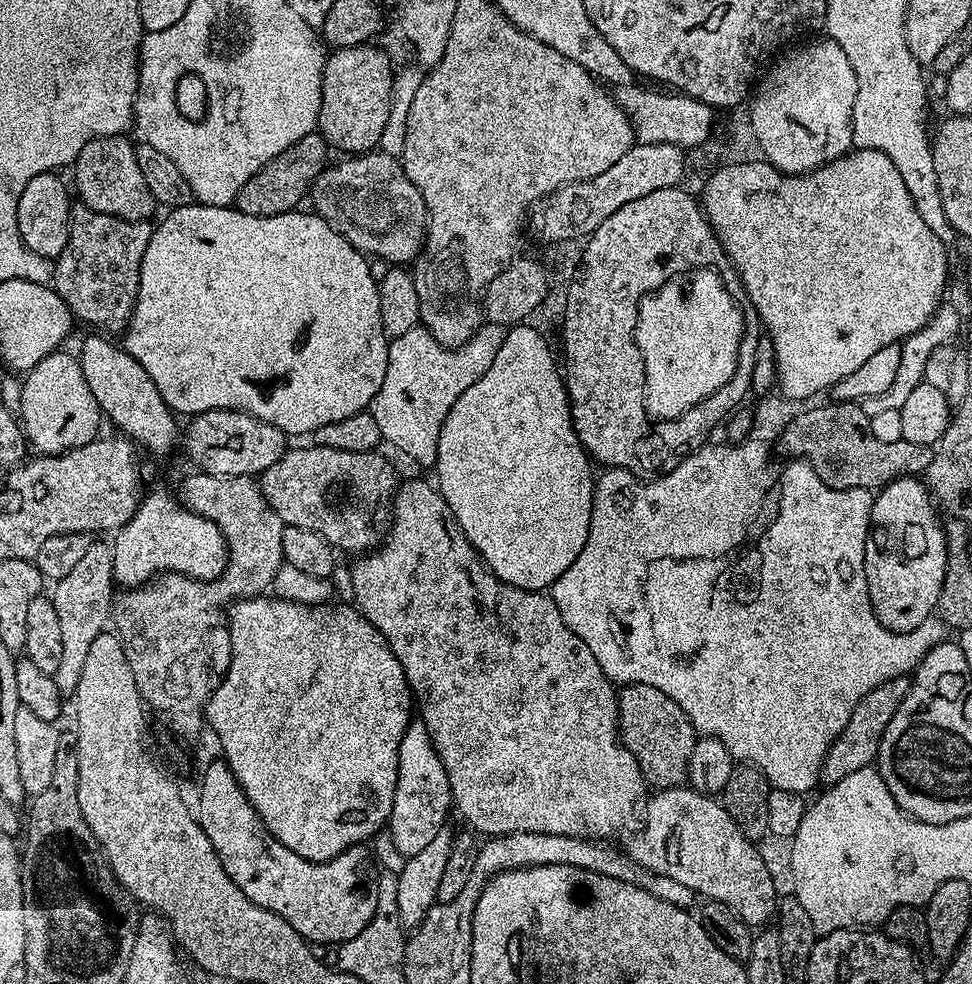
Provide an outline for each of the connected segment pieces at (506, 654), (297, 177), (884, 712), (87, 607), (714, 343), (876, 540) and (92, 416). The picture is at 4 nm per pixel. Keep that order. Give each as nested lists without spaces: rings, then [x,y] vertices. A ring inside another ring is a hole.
[[[408,480],[399,485],[396,489],[396,498],[392,506],[392,519],[390,521],[390,531],[386,539],[379,545],[378,553],[380,556],[372,556],[376,554],[364,554],[359,557],[360,560],[352,568],[352,592],[356,595],[354,601],[355,607],[360,613],[375,626],[380,633],[386,638],[386,642],[390,646],[390,650],[394,650],[394,654],[398,658],[398,662],[404,667],[404,673],[408,679],[408,687],[412,689],[412,695],[415,703],[418,705],[424,714],[422,722],[427,725],[428,732],[432,735],[438,754],[442,758],[442,762],[446,766],[446,774],[450,778],[450,790],[452,791],[452,799],[454,801],[455,811],[461,812],[468,819],[468,824],[472,828],[477,828],[480,832],[485,832],[485,837],[491,838],[494,836],[509,836],[512,832],[537,832],[538,834],[562,834],[563,836],[582,836],[597,842],[611,841],[611,836],[616,836],[619,832],[624,832],[628,828],[628,823],[636,816],[636,807],[641,807],[642,801],[645,799],[646,781],[642,770],[638,766],[638,762],[634,758],[634,754],[630,754],[628,749],[620,742],[620,719],[618,718],[618,702],[616,701],[618,692],[614,687],[613,681],[609,680],[608,675],[602,670],[602,666],[598,666],[598,662],[594,658],[594,654],[590,654],[590,646],[586,646],[586,642],[582,642],[582,638],[578,638],[578,634],[574,634],[574,630],[570,630],[570,626],[564,624],[562,614],[558,610],[558,606],[552,601],[551,595],[545,594],[543,591],[538,592],[523,592],[520,588],[515,588],[509,584],[501,584],[487,566],[484,561],[476,555],[476,551],[472,548],[472,543],[466,538],[466,534],[458,526],[458,522],[454,518],[454,514],[450,510],[448,503],[444,501],[444,497],[440,495],[435,487],[432,488],[424,480]]]
[[[319,131],[306,134],[306,138],[302,138],[294,146],[290,146],[287,152],[278,154],[278,158],[271,160],[261,172],[250,178],[250,182],[246,182],[246,186],[242,186],[242,190],[238,190],[234,201],[235,207],[239,208],[241,212],[255,216],[293,211],[292,200],[300,200],[303,196],[305,199],[305,189],[315,184],[319,176],[324,173],[325,168],[329,167],[328,152],[330,153],[330,145]]]
[[[907,675],[888,680],[882,686],[870,690],[870,694],[866,694],[866,698],[862,698],[862,702],[854,706],[850,722],[846,722],[842,734],[838,734],[836,741],[828,748],[828,754],[820,771],[821,781],[825,785],[834,785],[842,778],[846,778],[846,774],[854,774],[854,770],[869,767],[879,757],[880,743],[886,726],[890,726],[890,718],[894,718],[898,706],[902,706],[911,685],[911,679]]]
[[[96,542],[89,543],[86,555],[74,565],[70,574],[66,574],[66,578],[55,581],[53,588],[56,589],[50,592],[54,610],[58,610],[58,623],[62,625],[62,662],[55,674],[56,685],[62,694],[75,693],[94,638],[109,627],[114,603],[113,570],[112,548]]]
[[[697,268],[691,274],[685,275],[683,278],[673,278],[667,280],[665,284],[659,288],[645,292],[642,299],[638,302],[638,314],[636,315],[636,345],[644,359],[644,405],[648,411],[649,417],[653,421],[673,420],[682,414],[686,414],[686,410],[690,410],[695,404],[700,404],[702,398],[712,396],[722,386],[726,386],[730,382],[730,378],[736,369],[738,362],[738,350],[742,342],[742,334],[744,333],[744,313],[741,305],[734,302],[729,285],[724,284],[724,280],[720,277],[719,271],[711,268]]]
[[[904,476],[879,489],[872,501],[864,559],[872,613],[878,622],[892,632],[925,627],[937,611],[947,566],[944,526],[927,487],[919,479]]]
[[[65,350],[51,352],[38,366],[27,369],[25,380],[20,384],[18,416],[27,443],[37,449],[37,453],[46,456],[59,456],[75,448],[86,446],[97,439],[102,421],[102,413],[94,394],[90,394],[90,386],[86,382],[86,374],[82,374],[82,366],[75,355]]]

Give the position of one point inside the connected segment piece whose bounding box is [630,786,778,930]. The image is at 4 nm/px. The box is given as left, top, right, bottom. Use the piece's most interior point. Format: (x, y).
(689, 837)

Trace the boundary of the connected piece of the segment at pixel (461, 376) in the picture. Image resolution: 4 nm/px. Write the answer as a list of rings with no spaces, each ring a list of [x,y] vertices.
[[[485,323],[461,348],[447,348],[440,344],[424,326],[391,338],[386,378],[382,378],[382,386],[370,405],[383,443],[393,444],[398,451],[405,452],[420,464],[435,465],[440,427],[460,395],[474,386],[486,370],[490,370],[504,341],[504,334],[505,329],[501,325]]]

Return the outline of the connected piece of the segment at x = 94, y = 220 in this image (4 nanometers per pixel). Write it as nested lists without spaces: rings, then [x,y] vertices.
[[[89,210],[82,212],[81,216],[71,217],[66,250],[62,250],[62,254],[54,261],[54,287],[77,321],[85,320],[88,324],[97,324],[100,328],[119,333],[132,319],[140,289],[142,258],[146,254],[146,246],[150,246],[154,228],[147,220],[128,221],[110,214]]]

